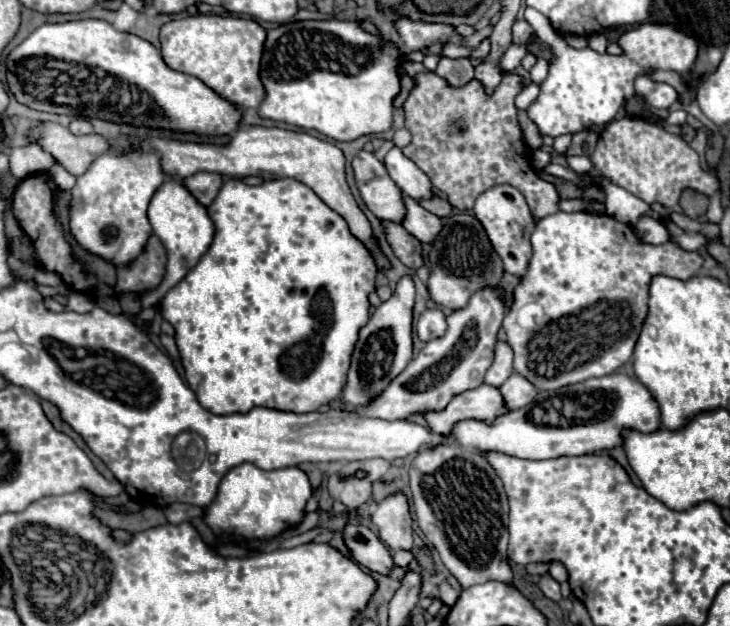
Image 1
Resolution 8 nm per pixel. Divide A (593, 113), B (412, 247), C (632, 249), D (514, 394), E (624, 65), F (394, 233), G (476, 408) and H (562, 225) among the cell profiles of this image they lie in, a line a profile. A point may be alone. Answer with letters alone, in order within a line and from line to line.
A E
B F
C H
D
G

